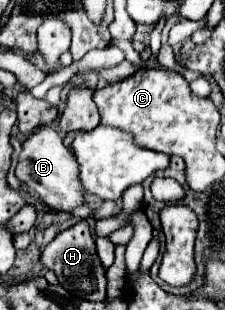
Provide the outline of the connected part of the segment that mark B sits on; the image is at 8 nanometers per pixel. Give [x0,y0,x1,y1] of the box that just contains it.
[16,126,84,212]

